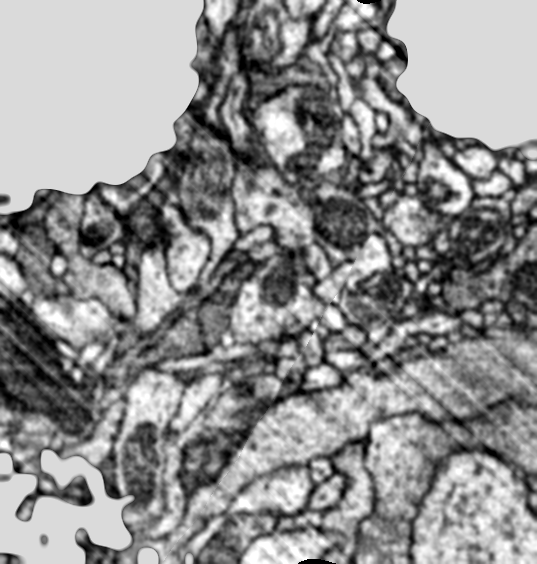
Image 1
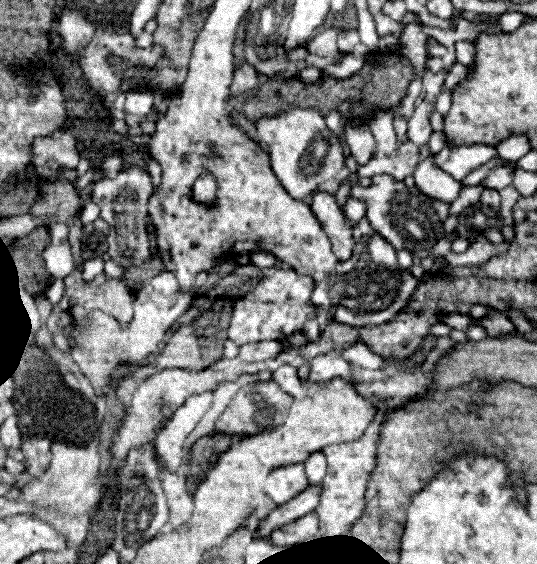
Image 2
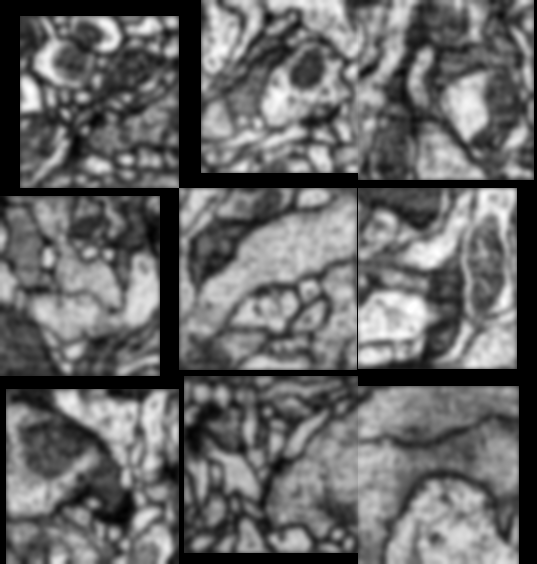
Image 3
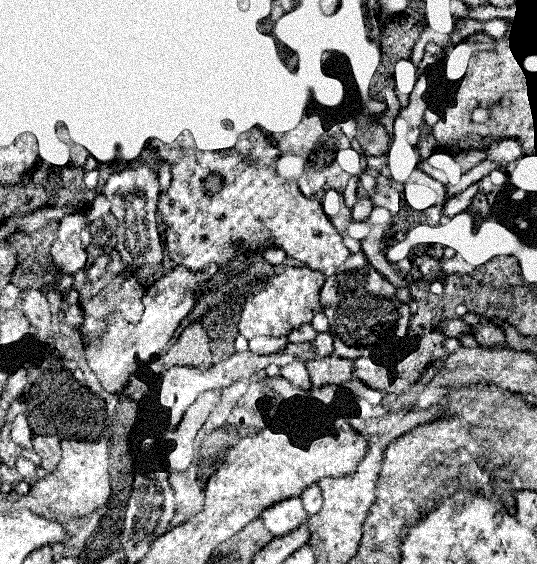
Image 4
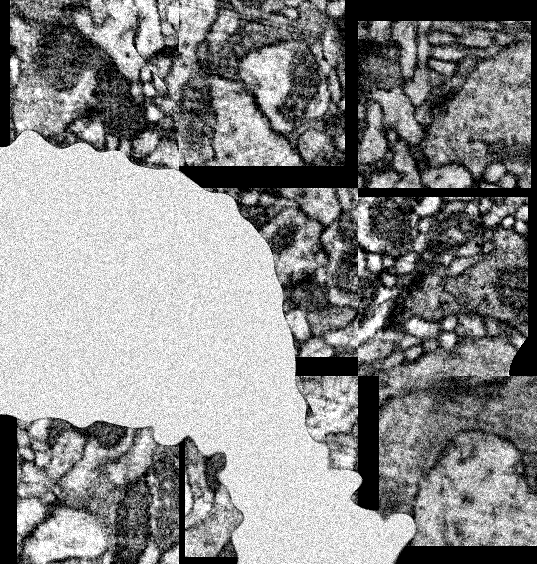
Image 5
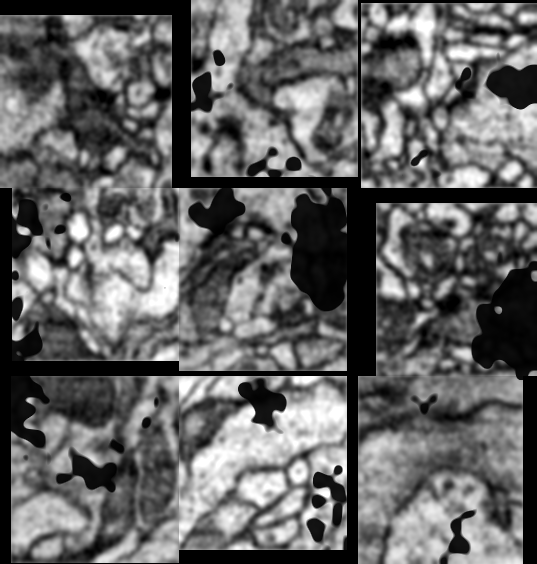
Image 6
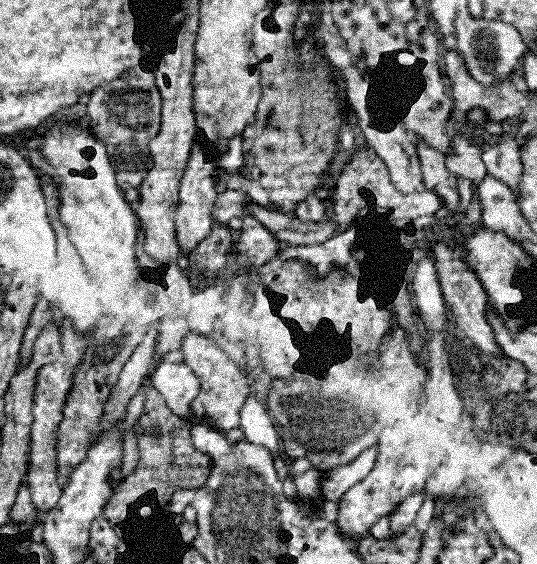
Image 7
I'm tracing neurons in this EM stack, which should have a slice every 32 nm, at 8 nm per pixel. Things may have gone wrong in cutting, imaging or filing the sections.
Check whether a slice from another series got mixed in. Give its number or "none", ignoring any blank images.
7

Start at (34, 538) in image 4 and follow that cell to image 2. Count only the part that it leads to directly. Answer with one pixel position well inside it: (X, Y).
(9, 540)

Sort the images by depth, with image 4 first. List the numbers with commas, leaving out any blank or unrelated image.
4, 2, 6, 5, 3, 1

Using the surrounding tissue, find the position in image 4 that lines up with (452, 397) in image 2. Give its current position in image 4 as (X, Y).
(449, 430)

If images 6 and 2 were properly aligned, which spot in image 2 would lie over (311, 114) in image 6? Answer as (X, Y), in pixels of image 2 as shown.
(292, 145)

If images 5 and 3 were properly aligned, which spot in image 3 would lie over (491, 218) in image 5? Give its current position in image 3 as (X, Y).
(171, 54)

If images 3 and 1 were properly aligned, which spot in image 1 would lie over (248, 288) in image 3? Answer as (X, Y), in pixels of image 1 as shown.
(259, 467)

